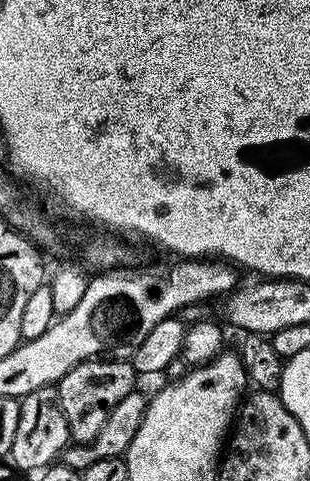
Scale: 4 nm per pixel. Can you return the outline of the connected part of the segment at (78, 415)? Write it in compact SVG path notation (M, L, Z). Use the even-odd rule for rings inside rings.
M97 358L74 366L74 370L67 372L55 385L60 409L62 414L66 414L69 437L78 444L89 444L98 438L98 430L102 430L106 418L110 418L110 410L114 410L126 394L133 392L137 387L136 380L138 373L128 360Z

